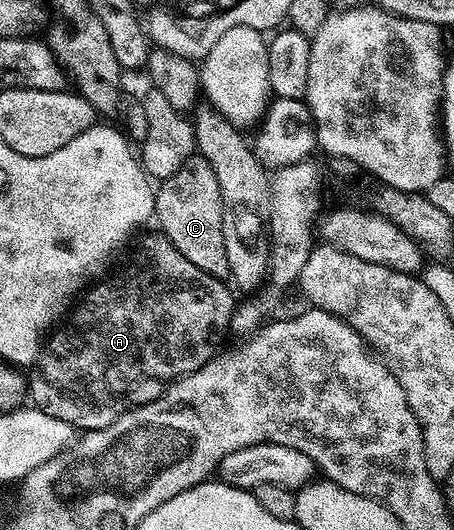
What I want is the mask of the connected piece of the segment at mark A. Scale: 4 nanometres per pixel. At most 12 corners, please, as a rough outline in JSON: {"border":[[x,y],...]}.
{"border":[[161,233],[45,340],[28,399],[83,432],[215,358],[235,292]]}

